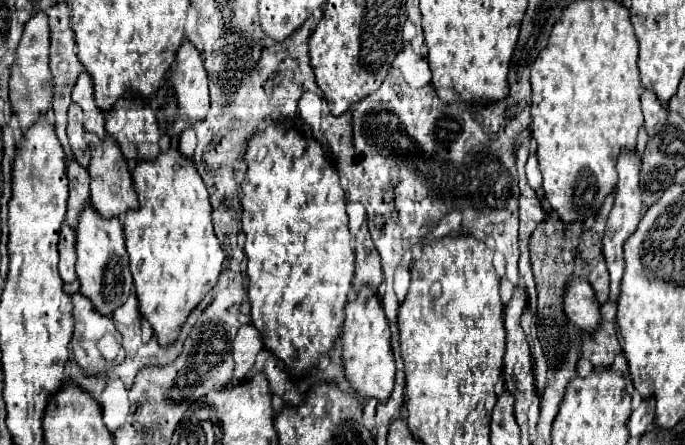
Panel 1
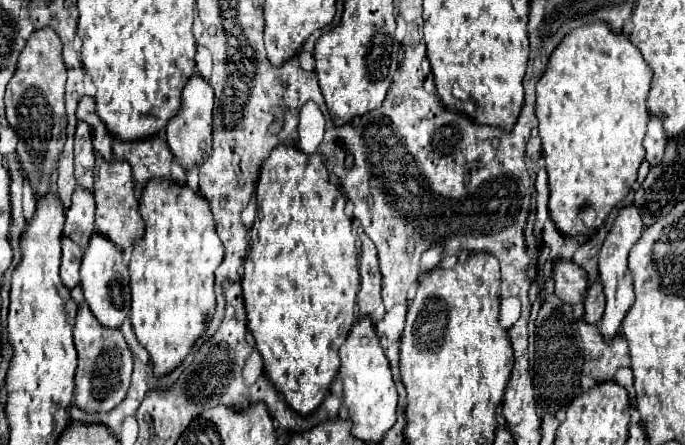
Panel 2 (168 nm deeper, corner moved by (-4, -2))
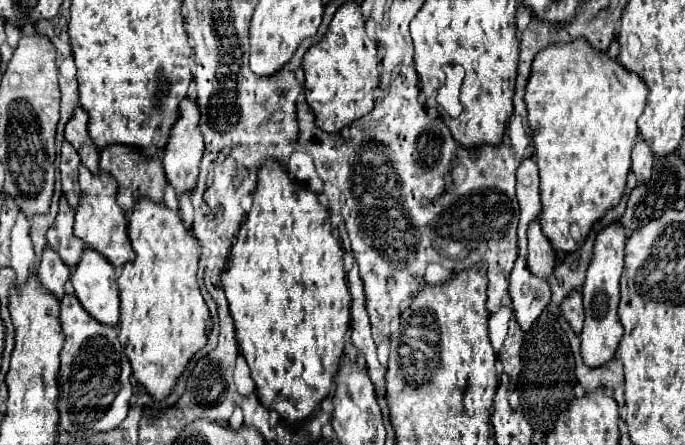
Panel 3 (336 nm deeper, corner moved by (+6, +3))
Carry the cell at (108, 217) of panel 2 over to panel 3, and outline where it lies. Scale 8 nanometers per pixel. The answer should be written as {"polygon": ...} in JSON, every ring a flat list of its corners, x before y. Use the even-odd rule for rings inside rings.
{"polygon":[[80,167,80,205,76,207,74,235,88,247,98,251,114,267,122,267,134,259,126,233,126,215,116,203,116,181,110,175,92,175]]}

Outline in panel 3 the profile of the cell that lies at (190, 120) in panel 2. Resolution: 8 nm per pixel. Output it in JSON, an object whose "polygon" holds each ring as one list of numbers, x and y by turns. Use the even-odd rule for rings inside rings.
{"polygon":[[184,99,180,113,182,113,182,117,180,117,178,123,172,127,168,145,166,145,166,149,164,149,164,171,166,171,166,179,168,179,168,183,174,187,174,191,176,191,178,197,182,197,184,193,190,193,190,191,196,187,198,167,200,167,202,153,204,153,202,133,200,133,200,129,198,129,200,111,198,111,198,107,196,107,196,101]]}

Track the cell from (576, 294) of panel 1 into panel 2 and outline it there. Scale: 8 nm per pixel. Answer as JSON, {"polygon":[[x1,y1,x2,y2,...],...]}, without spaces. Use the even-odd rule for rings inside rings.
{"polygon":[[560,258,554,262,554,282,556,282,556,296,562,302,570,306,582,306,588,290,586,270,582,270,570,260]]}

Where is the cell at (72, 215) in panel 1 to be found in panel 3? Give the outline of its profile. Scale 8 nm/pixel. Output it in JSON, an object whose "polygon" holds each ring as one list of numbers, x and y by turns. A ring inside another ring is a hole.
{"polygon":[[62,197,56,221,48,231,48,247,54,249,70,269,78,265,84,251,84,243,76,239,72,227,74,227,74,209,70,209,66,197]]}

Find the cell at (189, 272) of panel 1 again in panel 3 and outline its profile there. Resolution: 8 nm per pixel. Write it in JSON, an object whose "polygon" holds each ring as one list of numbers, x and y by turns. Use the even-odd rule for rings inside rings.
{"polygon":[[138,199,128,219,130,219,128,237,136,253,136,259,124,265,118,277,122,299,118,337,132,365,132,375,136,383,144,387,154,401,164,401,172,393,178,377,184,373,190,359,208,343,208,337,212,333,210,311,196,283,200,245,196,243,192,231,184,227,180,213,170,211,166,205,156,205,150,199]]}

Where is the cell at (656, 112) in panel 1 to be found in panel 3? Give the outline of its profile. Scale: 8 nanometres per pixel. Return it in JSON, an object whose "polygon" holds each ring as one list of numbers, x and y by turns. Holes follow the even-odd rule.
{"polygon":[[638,139,636,147,632,149,632,173,636,175,638,187,642,187,642,185,646,185,650,181,652,165,654,165,652,151,646,147,646,143,642,139]]}

